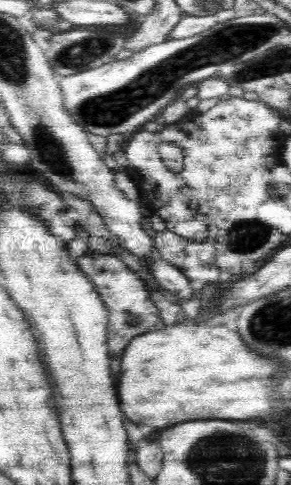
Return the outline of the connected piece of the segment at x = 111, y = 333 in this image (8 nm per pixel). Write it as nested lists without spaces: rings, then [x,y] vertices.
[[[87,250],[81,258],[75,260],[79,270],[86,274],[94,284],[95,290],[108,309],[107,345],[110,358],[118,360],[125,348],[134,337],[154,330],[162,330],[164,323],[158,307],[150,297],[150,290],[134,271],[130,270],[124,262],[110,254],[96,254]]]

